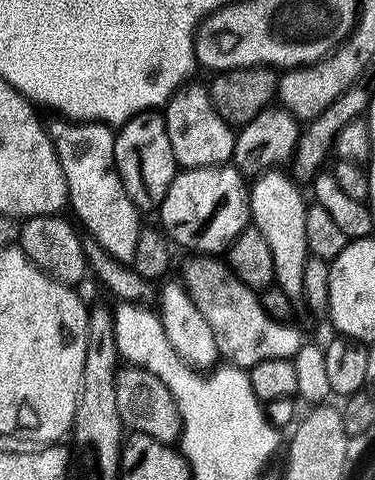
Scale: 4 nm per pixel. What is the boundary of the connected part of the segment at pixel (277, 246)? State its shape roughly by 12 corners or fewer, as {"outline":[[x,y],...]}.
{"outline":[[286,170],[249,185],[274,284],[298,302],[310,259],[308,200]]}

